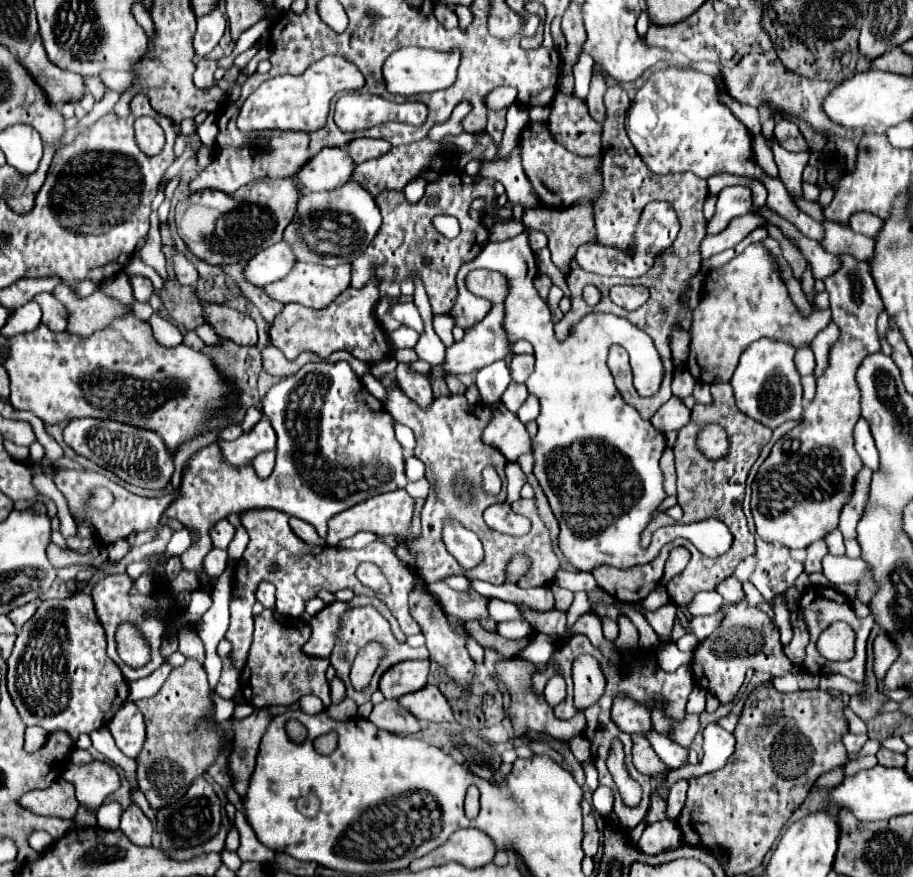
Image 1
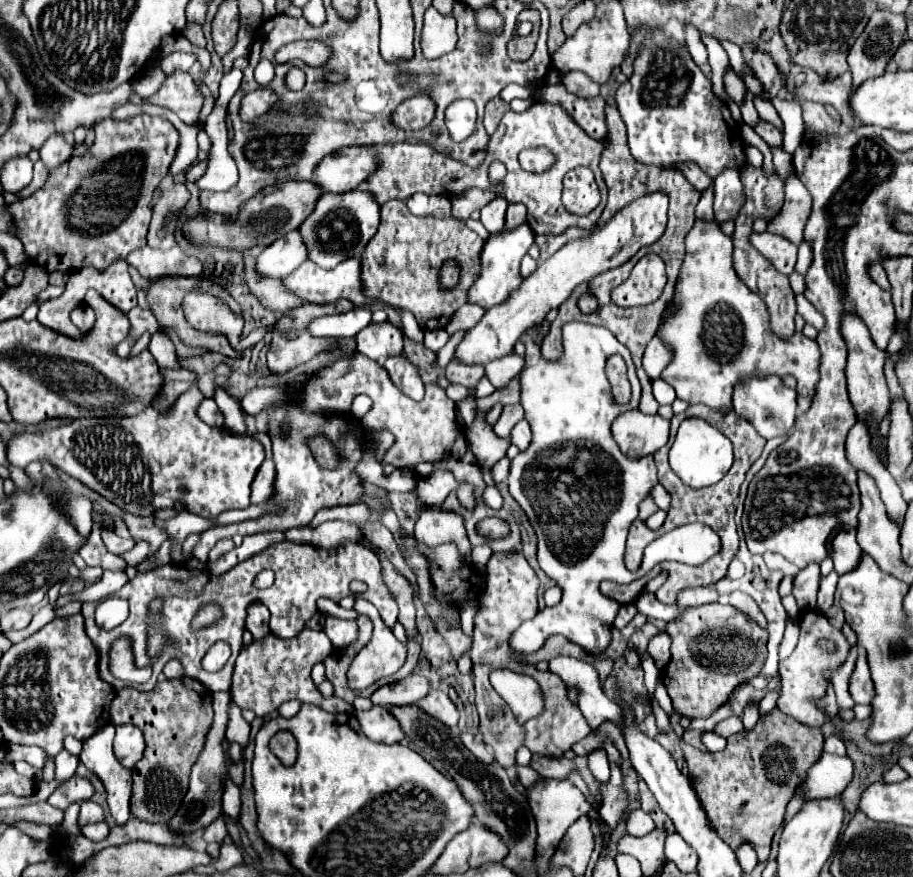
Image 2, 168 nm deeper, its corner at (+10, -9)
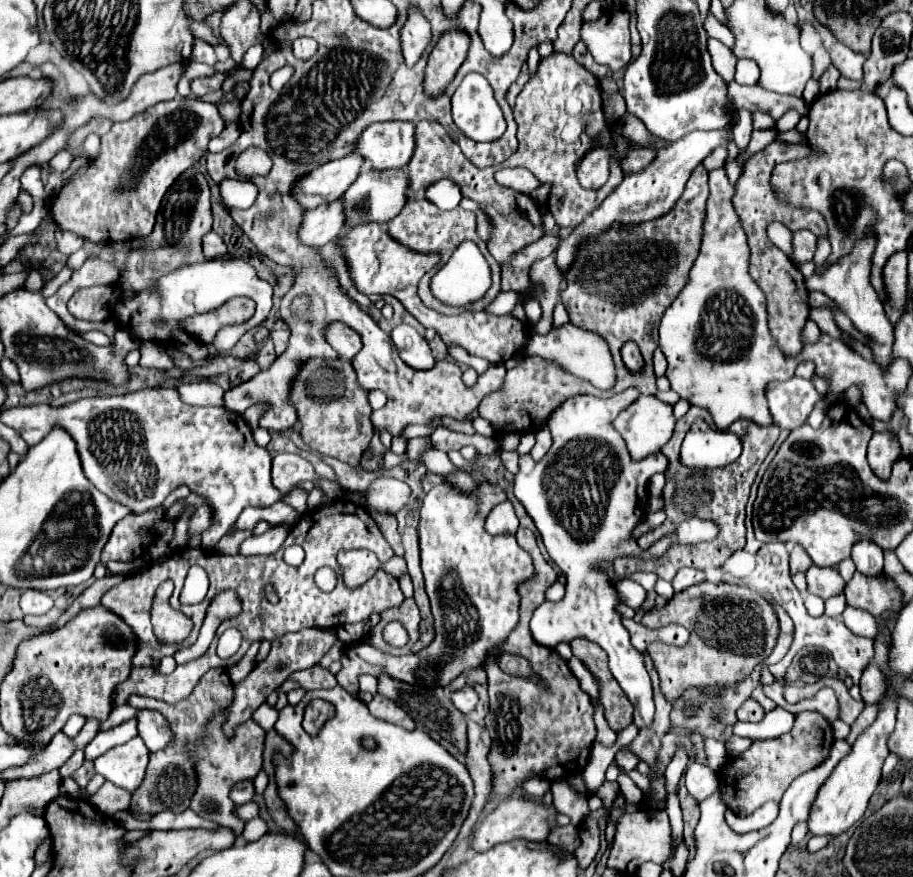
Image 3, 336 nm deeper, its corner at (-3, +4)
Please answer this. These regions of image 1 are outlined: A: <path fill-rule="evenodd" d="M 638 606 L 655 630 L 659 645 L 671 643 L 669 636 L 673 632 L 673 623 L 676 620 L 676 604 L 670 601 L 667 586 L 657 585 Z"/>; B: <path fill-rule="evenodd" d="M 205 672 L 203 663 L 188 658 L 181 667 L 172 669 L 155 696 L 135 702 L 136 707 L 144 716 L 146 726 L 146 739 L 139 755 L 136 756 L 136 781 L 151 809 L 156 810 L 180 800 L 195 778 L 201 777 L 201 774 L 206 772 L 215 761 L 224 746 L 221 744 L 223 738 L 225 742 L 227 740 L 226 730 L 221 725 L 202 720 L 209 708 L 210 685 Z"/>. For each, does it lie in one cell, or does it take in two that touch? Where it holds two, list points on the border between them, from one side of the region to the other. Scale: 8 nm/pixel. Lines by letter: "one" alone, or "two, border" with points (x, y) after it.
A: two, border (670, 602), (654, 610), (639, 607)
B: one

